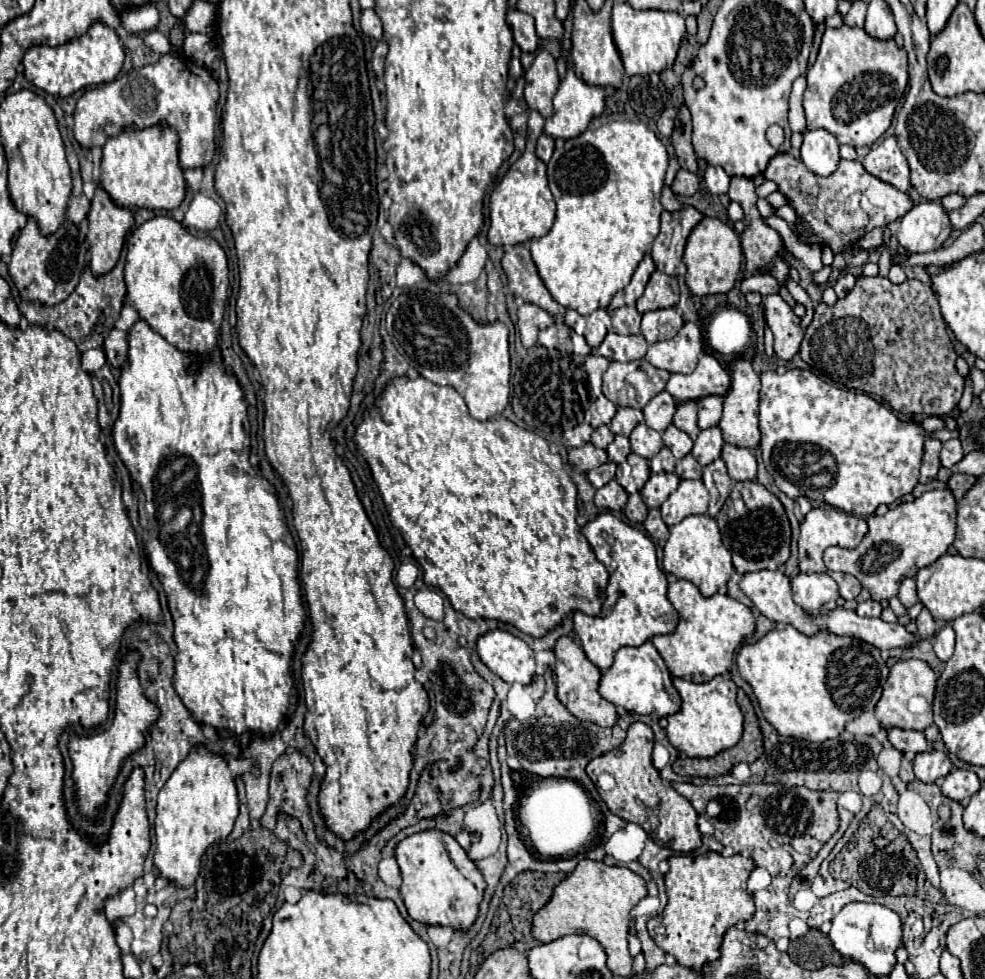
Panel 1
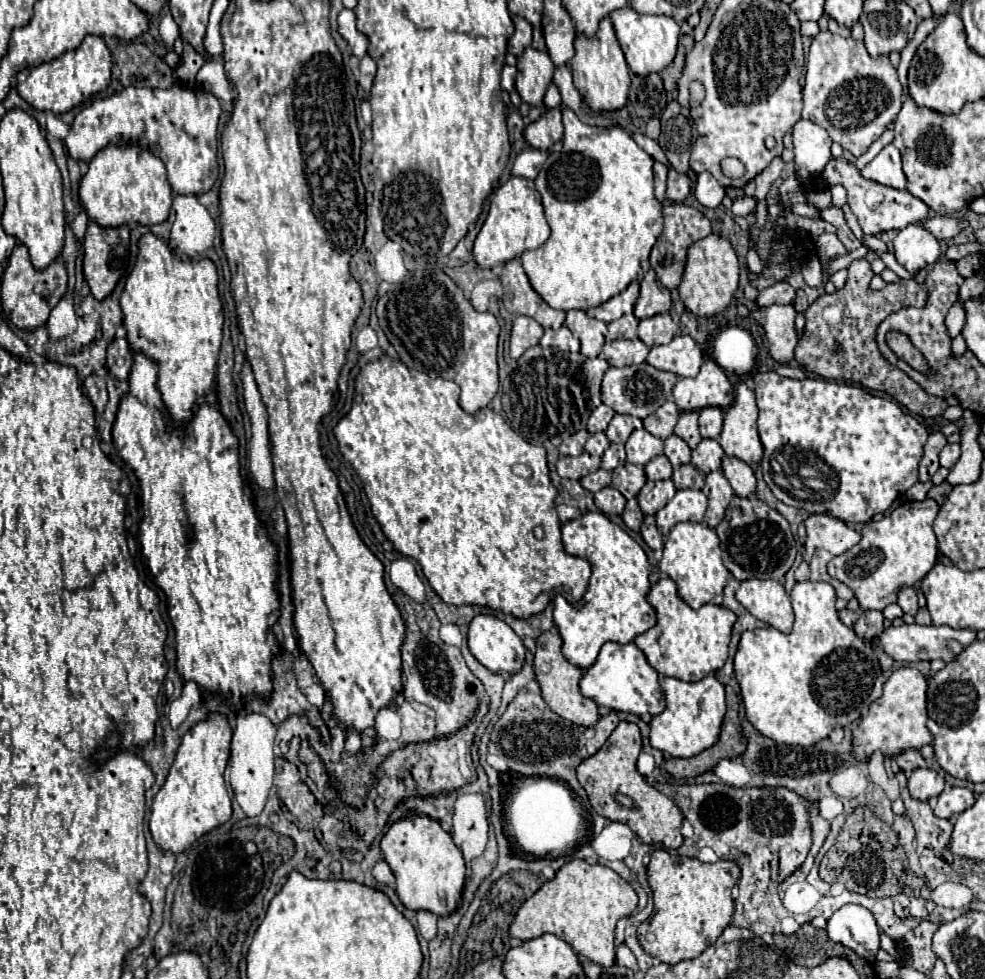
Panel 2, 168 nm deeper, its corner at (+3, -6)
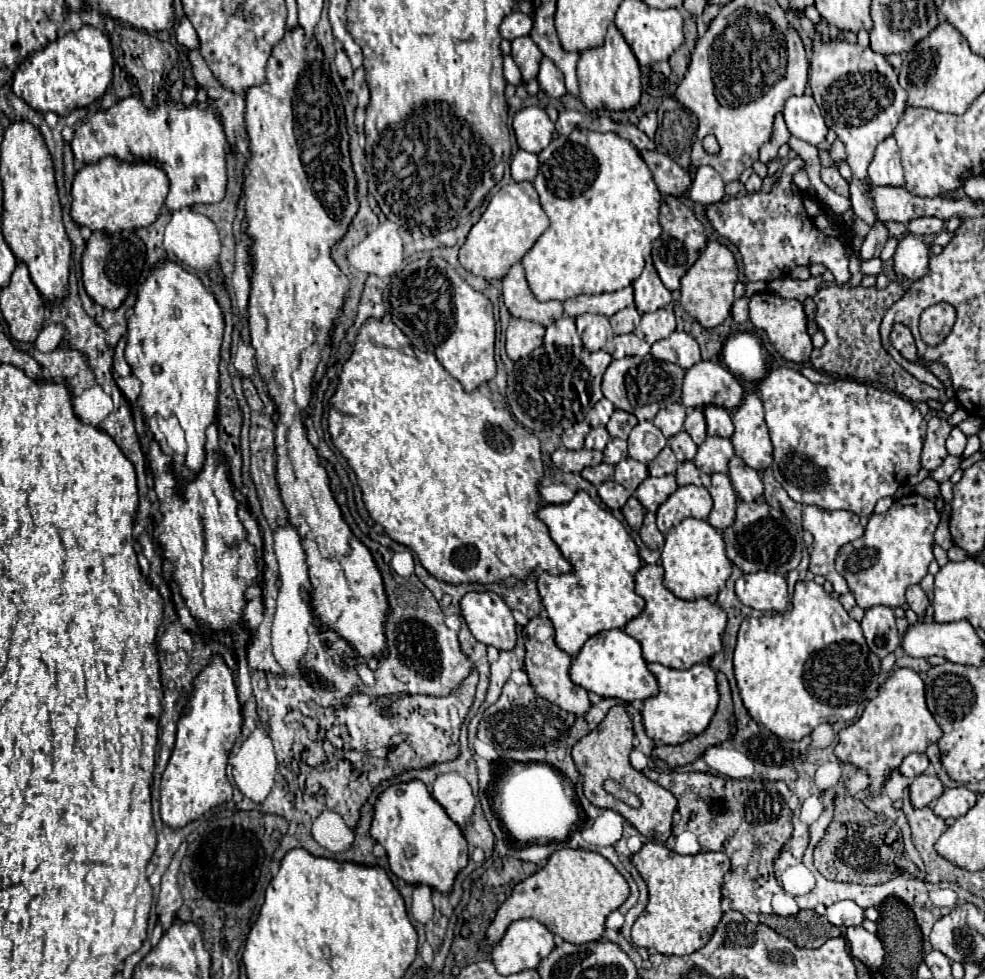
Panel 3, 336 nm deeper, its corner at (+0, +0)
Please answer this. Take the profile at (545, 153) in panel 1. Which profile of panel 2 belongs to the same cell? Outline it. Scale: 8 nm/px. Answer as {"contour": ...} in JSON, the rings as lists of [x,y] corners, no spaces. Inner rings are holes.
{"contour":[[[524,148],[516,160],[514,160],[514,166],[512,166],[512,176],[520,176],[520,178],[528,178],[528,180],[534,180],[540,172],[540,166],[544,164],[546,160],[546,154],[540,152],[540,150],[534,150],[534,148]]]}

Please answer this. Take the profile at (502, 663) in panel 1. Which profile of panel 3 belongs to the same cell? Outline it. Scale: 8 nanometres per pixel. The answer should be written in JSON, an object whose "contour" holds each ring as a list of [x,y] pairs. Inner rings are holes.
{"contour":[[[469,592],[461,600],[461,616],[471,634],[485,646],[513,650],[517,644],[517,624],[511,610],[495,592]]]}

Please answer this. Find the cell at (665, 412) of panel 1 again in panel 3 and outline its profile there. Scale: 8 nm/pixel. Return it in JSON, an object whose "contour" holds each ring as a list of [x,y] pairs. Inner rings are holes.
{"contour":[[[675,402],[675,404],[659,410],[653,424],[663,432],[665,438],[671,438],[683,430],[685,416],[687,416],[687,408],[681,402]]]}

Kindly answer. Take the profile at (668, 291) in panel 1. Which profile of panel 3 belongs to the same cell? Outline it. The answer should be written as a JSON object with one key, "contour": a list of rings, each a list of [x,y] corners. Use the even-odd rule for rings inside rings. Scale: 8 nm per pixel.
{"contour":[[[653,262],[645,264],[643,274],[633,282],[634,302],[641,314],[665,308],[671,302],[671,292],[663,286]]]}

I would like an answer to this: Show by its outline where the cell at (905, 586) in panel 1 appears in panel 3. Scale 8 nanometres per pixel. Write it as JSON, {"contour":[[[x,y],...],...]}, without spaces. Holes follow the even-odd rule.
{"contour":[[[913,584],[913,586],[907,588],[907,604],[909,604],[909,608],[911,608],[919,618],[925,614],[925,610],[927,610],[927,606],[929,606],[929,600],[927,600],[927,596],[925,596],[925,592],[921,590],[919,584]]]}

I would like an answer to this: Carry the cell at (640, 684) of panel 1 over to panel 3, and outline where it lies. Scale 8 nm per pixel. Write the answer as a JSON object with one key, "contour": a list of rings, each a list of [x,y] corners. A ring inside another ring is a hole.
{"contour":[[[605,630],[591,636],[591,640],[587,640],[583,650],[573,660],[569,674],[575,684],[603,698],[633,702],[633,700],[647,700],[651,696],[657,696],[659,692],[657,680],[649,672],[647,662],[641,654],[641,644],[635,638],[627,636],[623,630]]]}

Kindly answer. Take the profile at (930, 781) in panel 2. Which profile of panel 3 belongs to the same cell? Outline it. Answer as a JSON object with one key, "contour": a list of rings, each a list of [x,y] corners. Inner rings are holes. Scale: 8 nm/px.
{"contour":[[[925,772],[919,774],[913,782],[911,782],[911,804],[915,808],[923,808],[929,806],[935,798],[939,798],[943,794],[943,784],[939,780],[937,774],[933,772]]]}

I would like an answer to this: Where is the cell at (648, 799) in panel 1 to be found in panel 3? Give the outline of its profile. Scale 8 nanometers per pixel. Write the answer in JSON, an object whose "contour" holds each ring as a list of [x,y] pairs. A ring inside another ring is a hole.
{"contour":[[[613,706],[609,710],[607,718],[603,720],[603,724],[599,724],[599,728],[595,728],[591,734],[587,734],[583,740],[579,740],[579,744],[575,744],[573,760],[575,760],[575,766],[577,766],[579,774],[583,776],[583,792],[585,792],[587,800],[593,806],[615,810],[625,820],[629,820],[649,840],[665,842],[673,834],[673,814],[677,810],[677,798],[669,790],[665,790],[657,782],[649,780],[643,772],[637,772],[631,766],[629,754],[633,750],[633,738],[635,738],[633,722],[631,722],[627,710],[623,706]],[[607,778],[613,778],[617,784],[621,784],[627,790],[635,792],[641,800],[641,808],[631,808],[625,802],[621,802],[621,800],[613,798],[611,794],[607,794],[603,790],[603,782]]]}

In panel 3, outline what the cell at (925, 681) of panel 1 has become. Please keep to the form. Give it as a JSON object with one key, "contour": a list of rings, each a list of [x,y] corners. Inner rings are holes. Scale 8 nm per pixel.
{"contour":[[[899,668],[881,684],[877,698],[873,698],[861,718],[839,732],[839,744],[835,754],[861,770],[869,772],[869,792],[877,794],[883,786],[883,776],[899,768],[905,756],[911,752],[925,752],[929,744],[937,742],[941,736],[939,726],[935,724],[931,712],[925,704],[925,684],[919,674],[911,668]]]}

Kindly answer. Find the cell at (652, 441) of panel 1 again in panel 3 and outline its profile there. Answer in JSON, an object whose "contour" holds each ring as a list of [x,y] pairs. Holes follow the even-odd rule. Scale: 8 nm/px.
{"contour":[[[639,422],[629,434],[629,456],[639,462],[651,462],[665,446],[667,438],[653,422]]]}

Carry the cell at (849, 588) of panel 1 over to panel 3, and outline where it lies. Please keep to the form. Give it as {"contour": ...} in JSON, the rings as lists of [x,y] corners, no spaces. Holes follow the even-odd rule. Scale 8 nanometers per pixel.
{"contour":[[[805,506],[805,510],[803,510],[803,528],[813,534],[813,552],[811,552],[809,570],[813,574],[825,576],[825,580],[829,580],[833,584],[833,590],[837,594],[847,594],[849,586],[847,586],[845,578],[841,574],[837,574],[835,558],[837,558],[837,552],[839,552],[841,546],[845,546],[845,544],[849,544],[849,542],[863,536],[863,526],[859,524],[859,518],[851,512],[847,512],[847,510],[829,512],[829,510],[823,510],[823,508],[817,508],[817,506]]]}

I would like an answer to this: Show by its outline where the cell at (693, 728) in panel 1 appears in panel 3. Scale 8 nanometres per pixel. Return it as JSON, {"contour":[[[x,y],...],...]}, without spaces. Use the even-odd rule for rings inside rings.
{"contour":[[[707,662],[695,664],[689,670],[673,670],[663,664],[649,664],[649,670],[659,682],[659,694],[645,700],[643,726],[651,740],[661,744],[683,744],[699,736],[711,722],[715,708],[719,704],[719,690],[715,672]]]}

